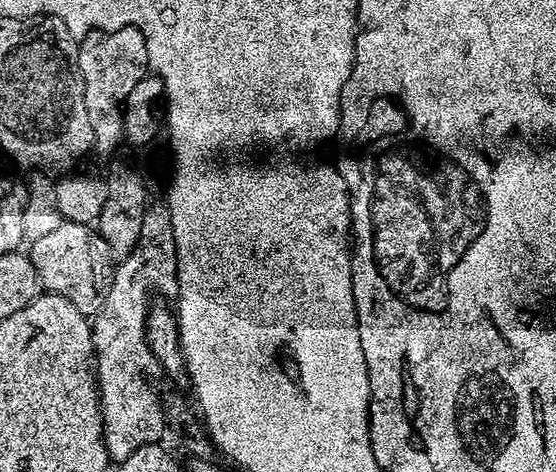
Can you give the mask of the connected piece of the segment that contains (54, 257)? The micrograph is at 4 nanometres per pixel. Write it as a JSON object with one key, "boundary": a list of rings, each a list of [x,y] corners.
{"boundary":[[[63,221],[60,228],[30,242],[28,257],[43,291],[66,297],[82,314],[95,316],[104,306],[113,284],[116,260],[93,225]]]}

